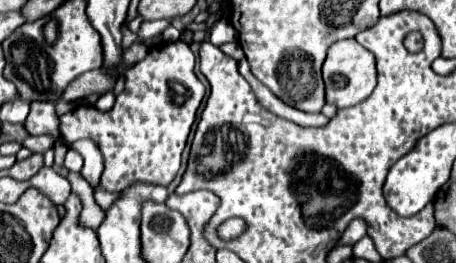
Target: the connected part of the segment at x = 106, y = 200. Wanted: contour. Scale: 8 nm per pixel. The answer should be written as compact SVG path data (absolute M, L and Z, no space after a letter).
M96 189L94 197L96 197L96 203L100 205L104 211L107 211L112 206L112 203L118 199L116 193L106 193L106 191L102 191L102 189Z

